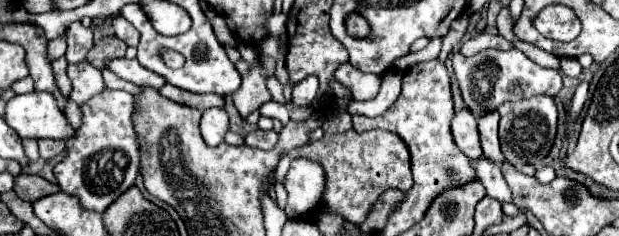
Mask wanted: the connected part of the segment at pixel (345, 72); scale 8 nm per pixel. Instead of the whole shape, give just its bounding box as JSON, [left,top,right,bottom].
[336,63,380,101]

